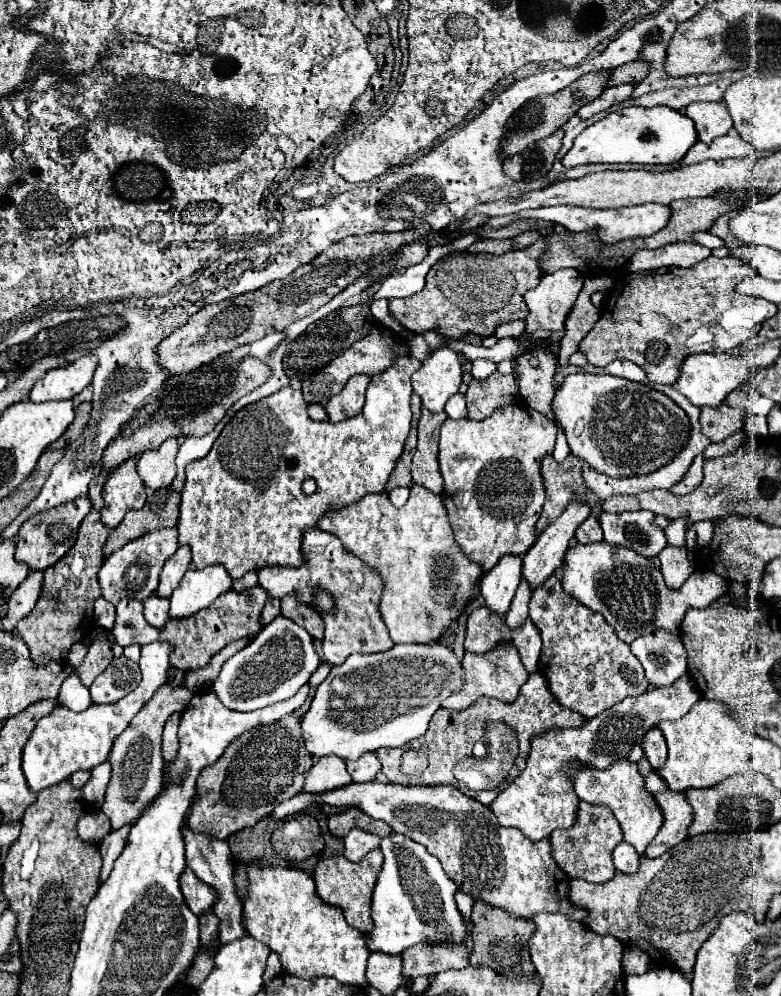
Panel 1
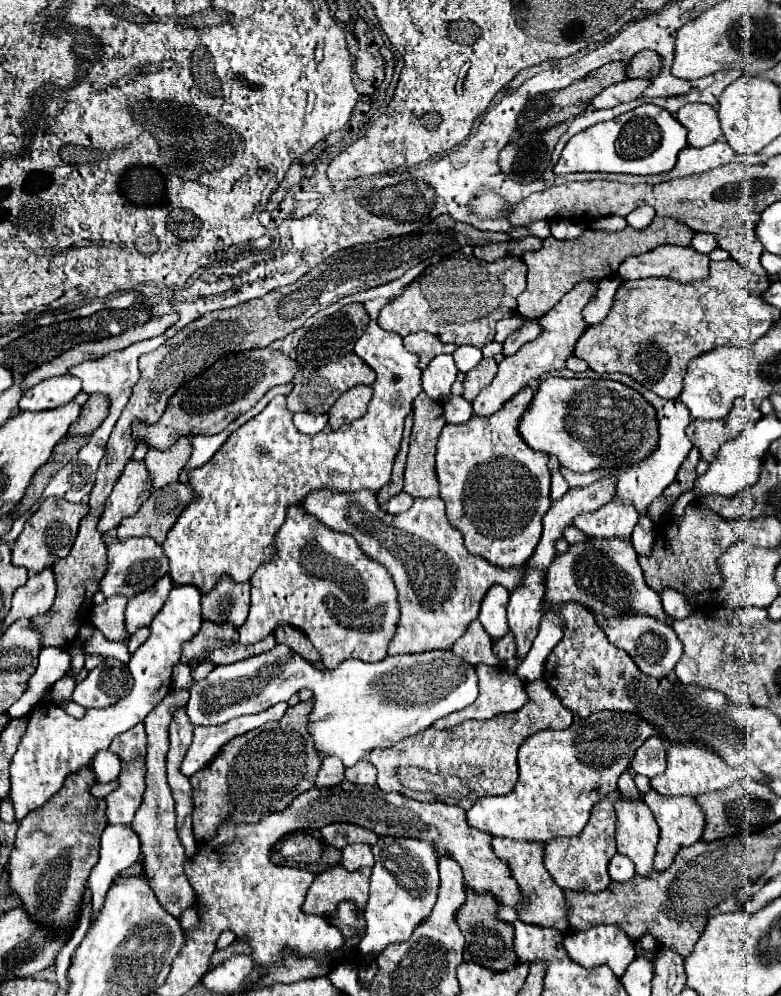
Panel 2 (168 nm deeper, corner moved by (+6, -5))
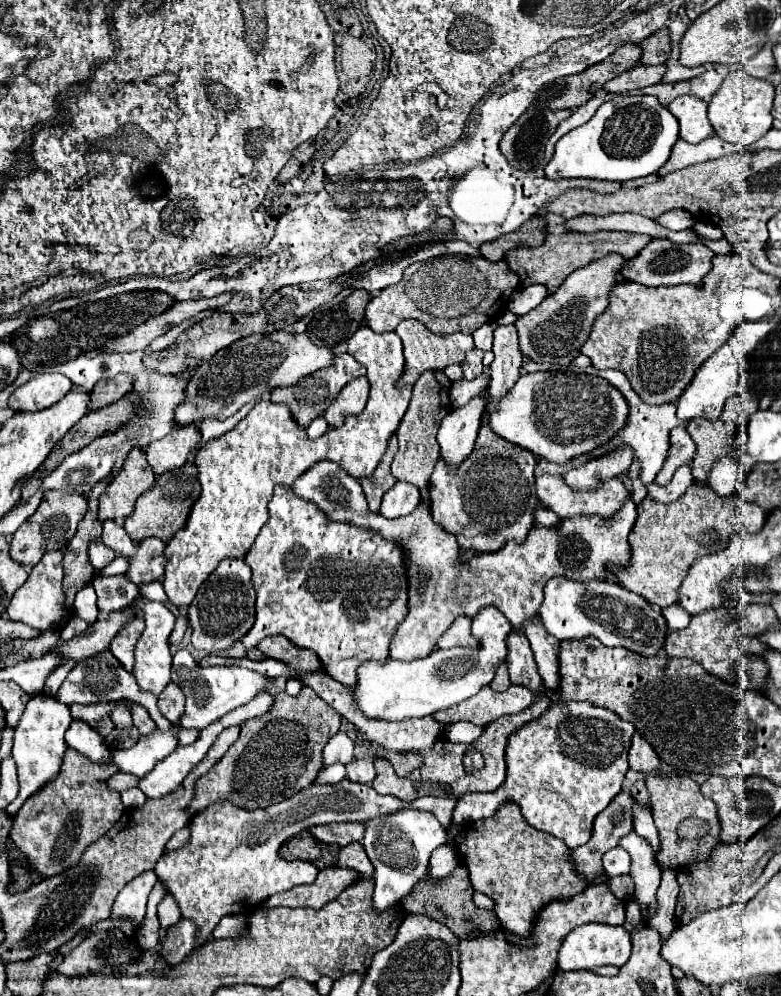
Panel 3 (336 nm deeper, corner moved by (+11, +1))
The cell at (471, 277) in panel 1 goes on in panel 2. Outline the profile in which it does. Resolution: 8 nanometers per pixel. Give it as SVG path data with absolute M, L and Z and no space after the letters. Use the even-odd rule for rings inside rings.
M453 255L445 257L439 265L423 271L405 291L389 301L377 323L385 331L399 333L401 337L427 331L437 335L443 343L453 345L473 345L483 347L495 339L495 325L505 317L515 315L517 295L525 291L527 285L527 265L521 257L503 257L495 263L479 261L473 255Z

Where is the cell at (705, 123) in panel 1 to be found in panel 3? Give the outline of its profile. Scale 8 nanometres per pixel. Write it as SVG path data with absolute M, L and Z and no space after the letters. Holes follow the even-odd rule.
M694 95L676 97L668 105L668 111L678 119L680 137L686 143L696 145L714 133L710 121L706 117L706 103L700 97L694 97Z

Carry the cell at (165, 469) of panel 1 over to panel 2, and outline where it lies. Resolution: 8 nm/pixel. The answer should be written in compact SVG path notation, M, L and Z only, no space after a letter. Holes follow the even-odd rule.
M179 437L175 445L171 445L167 451L157 451L149 449L143 463L147 465L151 485L155 489L175 483L179 479L179 473L183 465L187 463L191 455L191 443L187 437Z

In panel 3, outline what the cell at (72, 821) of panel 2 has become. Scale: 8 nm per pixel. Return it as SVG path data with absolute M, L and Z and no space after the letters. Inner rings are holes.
M66 749L60 773L44 789L34 793L14 815L10 839L32 861L42 877L52 877L74 865L84 849L102 837L124 813L118 791L108 789L106 781L118 773L116 765L92 763L74 749Z

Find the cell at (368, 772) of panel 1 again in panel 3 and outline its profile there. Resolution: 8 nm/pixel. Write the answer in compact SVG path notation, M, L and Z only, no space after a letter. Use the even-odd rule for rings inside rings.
M354 759L352 763L346 765L346 771L348 771L348 779L354 783L372 785L372 781L376 777L376 769L370 759Z

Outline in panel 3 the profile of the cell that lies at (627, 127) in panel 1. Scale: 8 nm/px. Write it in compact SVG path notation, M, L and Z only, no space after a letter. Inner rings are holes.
M616 95L602 103L594 117L566 133L546 165L548 179L602 179L628 181L656 173L678 141L676 117L654 95Z

